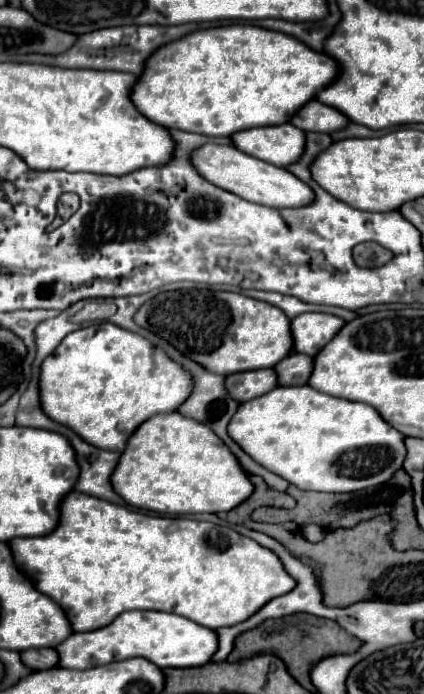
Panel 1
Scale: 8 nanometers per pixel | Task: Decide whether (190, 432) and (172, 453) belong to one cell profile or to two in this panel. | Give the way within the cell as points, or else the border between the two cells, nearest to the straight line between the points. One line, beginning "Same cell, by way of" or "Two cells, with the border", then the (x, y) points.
Same cell, by way of (180, 443)

